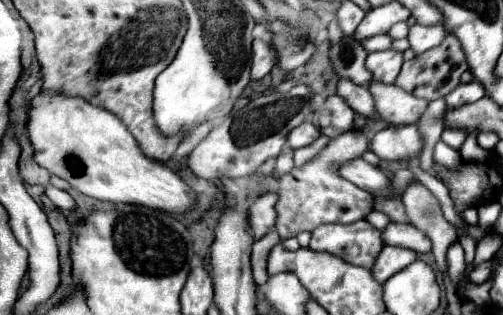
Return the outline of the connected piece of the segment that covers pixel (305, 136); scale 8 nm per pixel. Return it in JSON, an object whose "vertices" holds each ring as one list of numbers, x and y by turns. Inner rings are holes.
{"vertices":[[304,122,304,124,300,124,298,128,294,128,294,130,288,134,286,142,288,142,292,148,302,148,302,146,308,146,312,140,316,140,318,136,320,136,320,130,318,130,314,124]]}

